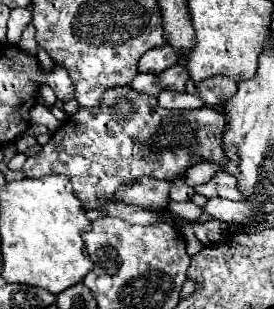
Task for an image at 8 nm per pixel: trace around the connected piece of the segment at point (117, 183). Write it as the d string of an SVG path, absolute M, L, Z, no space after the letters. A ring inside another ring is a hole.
M132 86L116 87L116 90L108 88L104 92L98 108L82 108L80 106L78 112L72 114L68 118L68 122L64 122L62 128L48 140L48 144L44 144L36 156L30 156L24 162L22 170L30 178L42 178L42 176L48 176L48 174L68 176L68 180L72 182L72 188L74 188L74 196L82 202L84 208L94 210L94 208L98 208L98 202L96 202L98 196L114 198L114 194L120 186L134 184L142 176L172 182L172 180L180 178L190 166L198 164L200 160L210 160L210 162L218 164L220 170L224 170L226 168L226 152L224 152L224 144L222 144L224 124L226 124L224 114L220 114L218 110L212 110L208 106L198 108L198 110L166 110L166 108L158 106L156 96L150 96L146 92L138 92ZM118 96L126 96L134 104L138 104L138 110L134 112L132 118L120 120L120 122L112 118L110 104ZM144 148L154 152L154 160L144 160Z

